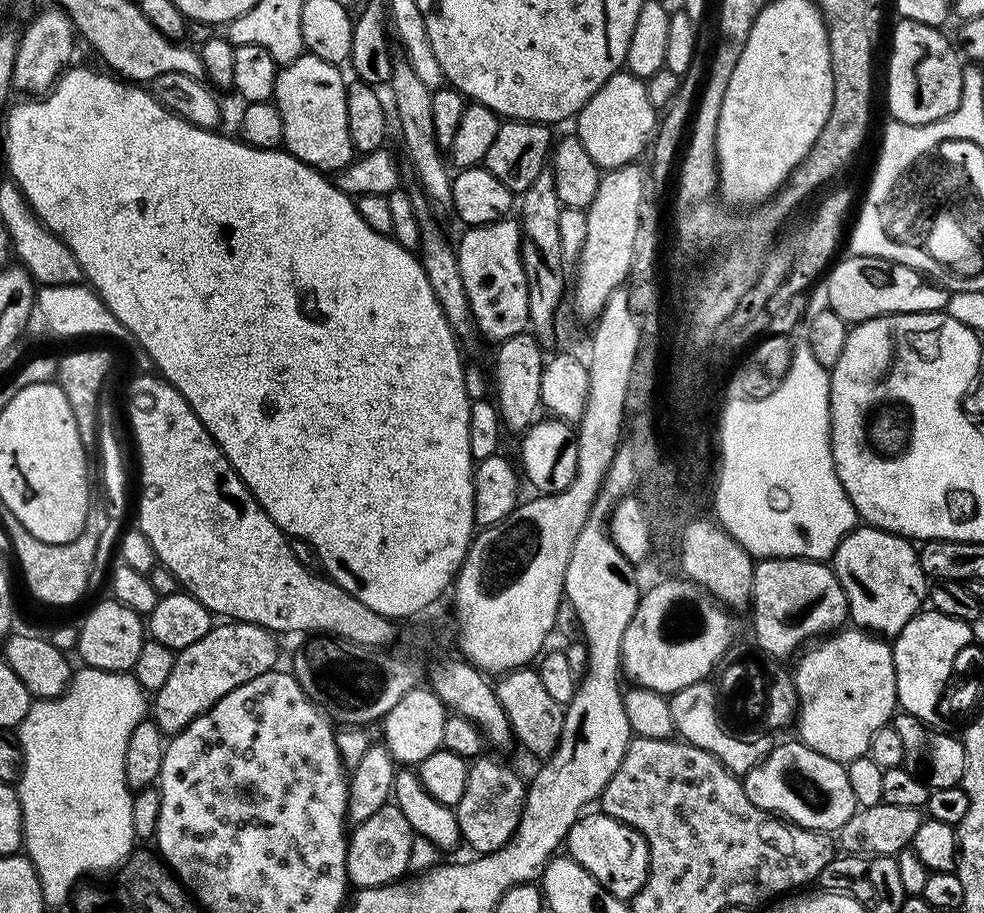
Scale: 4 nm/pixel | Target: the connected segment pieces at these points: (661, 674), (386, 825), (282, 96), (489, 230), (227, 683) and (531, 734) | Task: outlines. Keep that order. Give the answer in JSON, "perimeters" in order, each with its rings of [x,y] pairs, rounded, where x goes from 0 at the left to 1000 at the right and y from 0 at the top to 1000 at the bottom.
{"perimeters":[[[[690,633],[691,635],[675,635],[672,640],[667,640],[663,645],[655,647],[650,655],[650,662],[644,668],[644,677],[640,677],[640,686],[636,686],[636,694],[630,704],[630,731],[633,739],[638,740],[651,754],[659,754],[663,758],[672,760],[682,760],[693,756],[697,751],[705,751],[706,749],[718,746],[720,739],[725,739],[726,733],[731,728],[732,724],[741,717],[740,709],[744,705],[744,683],[740,680],[741,671],[717,647],[713,642],[709,642],[706,637],[698,633]]],[[[393,881],[378,892],[372,900],[363,904],[356,913],[353,933],[355,965],[365,974],[385,973],[408,963],[416,952],[416,938],[422,912],[401,881]]],[[[310,59],[280,80],[278,113],[287,125],[288,161],[308,180],[330,191],[345,189],[360,174],[353,140],[352,83],[346,78],[340,70]]],[[[509,239],[497,245],[486,245],[475,251],[463,272],[465,296],[470,296],[470,313],[474,313],[474,326],[478,329],[478,340],[489,369],[493,373],[507,375],[522,366],[534,363],[537,353],[537,310],[535,296],[528,281],[528,246],[523,240]]],[[[224,681],[209,696],[201,699],[197,708],[189,708],[179,714],[173,743],[157,759],[152,767],[152,784],[164,802],[184,802],[197,786],[213,778],[234,756],[277,735],[280,727],[282,698],[271,688],[261,683]]],[[[534,729],[513,736],[503,746],[504,763],[516,788],[519,805],[528,809],[528,815],[537,824],[542,824],[548,830],[560,828],[567,817],[567,808],[571,804],[573,775],[559,759],[551,752],[551,743],[547,743],[545,732]]]]}

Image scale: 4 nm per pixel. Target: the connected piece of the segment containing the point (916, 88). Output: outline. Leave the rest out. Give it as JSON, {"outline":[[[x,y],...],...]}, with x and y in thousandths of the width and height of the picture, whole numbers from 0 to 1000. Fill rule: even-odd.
{"outline":[[[918,20],[912,21],[910,24],[912,26],[911,26],[911,32],[909,32],[907,35],[907,62],[904,62],[902,66],[902,123],[904,126],[907,126],[903,128],[905,128],[905,130],[910,133],[910,135],[912,136],[944,136],[945,134],[953,134],[957,129],[961,129],[962,127],[968,126],[968,124],[973,122],[971,118],[974,116],[977,117],[978,114],[979,83],[982,76],[980,70],[976,71],[977,62],[974,60],[974,57],[973,57],[974,62],[972,62],[972,57],[970,54],[967,54],[966,46],[963,45],[961,41],[958,39],[957,37],[958,34],[956,34],[955,31],[946,31],[945,28],[937,28],[937,24],[929,24],[928,22],[921,22]]]}

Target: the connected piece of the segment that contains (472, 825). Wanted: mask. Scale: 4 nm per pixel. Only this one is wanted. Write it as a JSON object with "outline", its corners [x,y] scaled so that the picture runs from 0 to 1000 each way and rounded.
{"outline":[[[497,826],[489,827],[481,831],[476,838],[476,851],[474,852],[474,865],[470,865],[470,874],[461,886],[467,906],[467,919],[474,926],[481,929],[481,934],[495,935],[504,933],[522,913],[526,900],[530,896],[533,886],[533,869],[535,866],[534,855],[528,855],[528,850],[520,841],[515,841],[508,832],[503,832]]]}

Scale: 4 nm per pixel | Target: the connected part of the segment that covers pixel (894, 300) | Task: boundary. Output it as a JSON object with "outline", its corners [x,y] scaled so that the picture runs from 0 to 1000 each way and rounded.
{"outline":[[[859,279],[859,285],[854,285],[850,290],[845,290],[846,299],[841,302],[840,336],[848,344],[863,353],[887,350],[890,346],[912,346],[914,342],[958,342],[963,335],[964,317],[954,315],[946,311],[937,299],[931,298],[928,291],[917,291],[908,285],[897,285],[891,280]]]}

